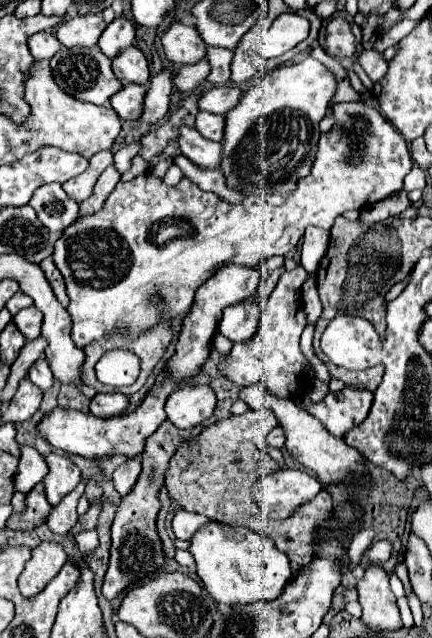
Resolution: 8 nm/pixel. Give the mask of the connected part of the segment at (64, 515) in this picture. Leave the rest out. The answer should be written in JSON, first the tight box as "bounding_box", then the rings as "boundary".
{"bounding_box":[48,479,87,535],"boundary":[[[82,479],[80,485],[60,501],[60,505],[52,507],[52,513],[48,515],[48,521],[50,521],[48,527],[52,533],[66,535],[76,525],[76,521],[78,521],[78,499],[82,497],[86,483],[87,480]]]}

